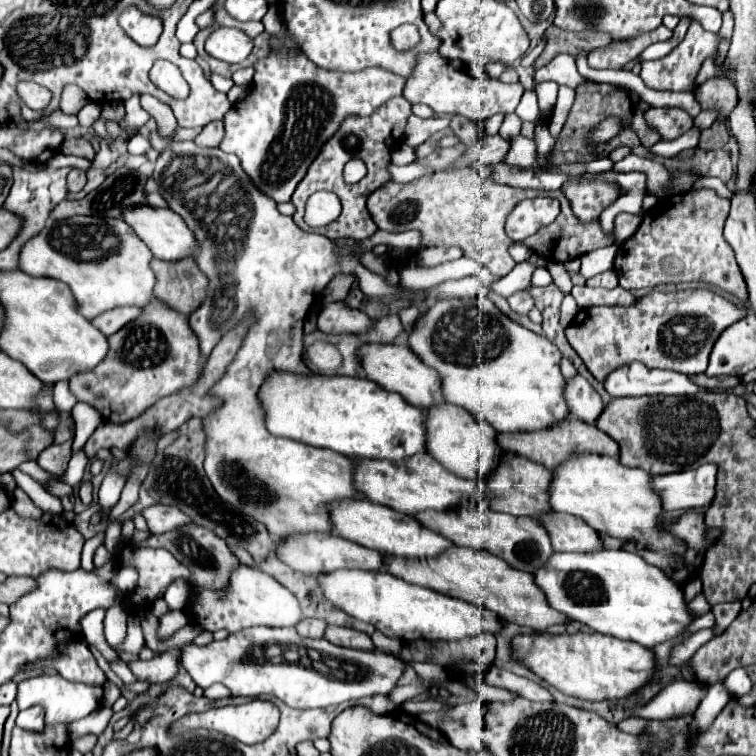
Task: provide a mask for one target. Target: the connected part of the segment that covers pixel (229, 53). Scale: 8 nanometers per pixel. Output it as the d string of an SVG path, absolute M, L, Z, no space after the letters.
M218 28L206 40L206 52L222 62L240 64L254 48L254 40L236 28Z

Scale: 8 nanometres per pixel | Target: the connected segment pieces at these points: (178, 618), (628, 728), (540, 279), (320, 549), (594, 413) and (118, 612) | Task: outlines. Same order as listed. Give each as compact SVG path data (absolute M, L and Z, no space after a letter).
M170 612L166 616L160 618L160 630L158 636L160 638L168 638L172 632L176 632L178 628L182 628L186 624L186 614L184 612Z
M628 718L628 720L622 720L620 724L618 724L618 728L622 728L624 732L628 732L628 734L640 734L640 732L644 732L646 730L646 726L648 726L648 720L644 720L644 718Z
M536 268L532 274L532 286L548 286L552 284L552 276L546 268Z
M306 534L306 538L294 538L294 542L286 542L286 546L278 542L278 558L282 558L282 562L288 562L290 568L308 576L330 574L340 568L358 568L358 570L372 570L372 572L386 570L384 556L380 552L358 546L356 542L350 542L346 538L328 536L328 534Z
M576 376L574 380L568 380L566 400L570 402L572 414L578 420L588 422L588 424L594 424L600 418L600 414L602 414L602 410L606 406L602 402L600 394L582 376Z
M112 606L106 610L104 634L106 634L106 642L110 646L122 644L126 640L126 614L120 606Z

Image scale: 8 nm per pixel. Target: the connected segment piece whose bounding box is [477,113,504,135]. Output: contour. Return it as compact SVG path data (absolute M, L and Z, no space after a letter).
M498 113L486 120L477 122L477 124L481 127L484 128L485 130L485 134L488 135L494 135L497 134L499 132L499 129L503 123L503 113Z

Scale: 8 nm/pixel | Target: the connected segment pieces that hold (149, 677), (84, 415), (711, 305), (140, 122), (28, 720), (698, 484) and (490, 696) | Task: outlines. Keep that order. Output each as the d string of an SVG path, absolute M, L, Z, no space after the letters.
M173 648L161 654L156 654L152 660L136 660L130 662L128 668L138 676L138 680L146 680L152 684L166 684L178 674L178 658L180 648Z
M78 402L74 408L72 408L72 418L74 418L75 424L75 437L72 444L72 452L79 451L86 443L88 438L93 434L93 429L97 428L98 424L102 424L102 414L86 404L86 402Z
M652 290L632 308L596 306L580 310L566 328L566 338L598 382L604 382L614 368L632 362L642 362L648 368L702 374L718 334L744 316L746 310L738 310L732 302L710 290L684 290L672 294Z
M132 94L132 98L128 98L124 102L124 106L126 106L126 124L128 126L140 128L140 126L144 126L148 122L150 116L140 106L140 94Z
M36 706L30 710L22 710L16 718L16 726L28 732L44 732L44 718L42 718L42 710L38 710Z
M703 464L696 470L684 470L666 476L654 476L654 490L662 496L662 508L674 510L698 510L710 506L716 496L715 464Z
M478 684L476 690L478 690L482 702L492 702L492 700L502 700L502 702L506 702L506 700L516 700L516 698L520 698L516 692L504 690L504 688L498 688L498 686L484 686L484 684Z

